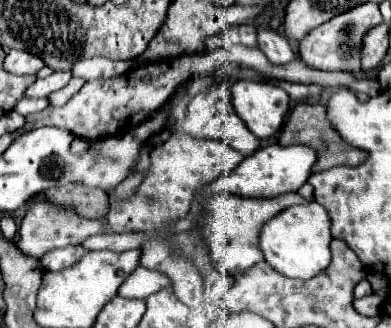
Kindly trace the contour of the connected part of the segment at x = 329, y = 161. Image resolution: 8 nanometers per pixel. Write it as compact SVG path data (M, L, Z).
M298 103L298 105L292 109L292 113L290 113L290 117L288 117L288 121L286 121L286 125L284 125L282 133L280 133L280 141L278 141L278 143L280 143L280 145L304 143L304 145L316 149L318 161L316 161L316 165L314 165L314 169L312 169L314 173L326 171L326 169L332 169L332 167L338 167L338 165L356 167L356 165L364 163L364 161L368 159L368 153L362 151L362 149L350 147L350 145L340 137L340 133L330 125L330 121L328 121L328 117L326 117L326 111L328 111L328 109L326 109L324 103Z

